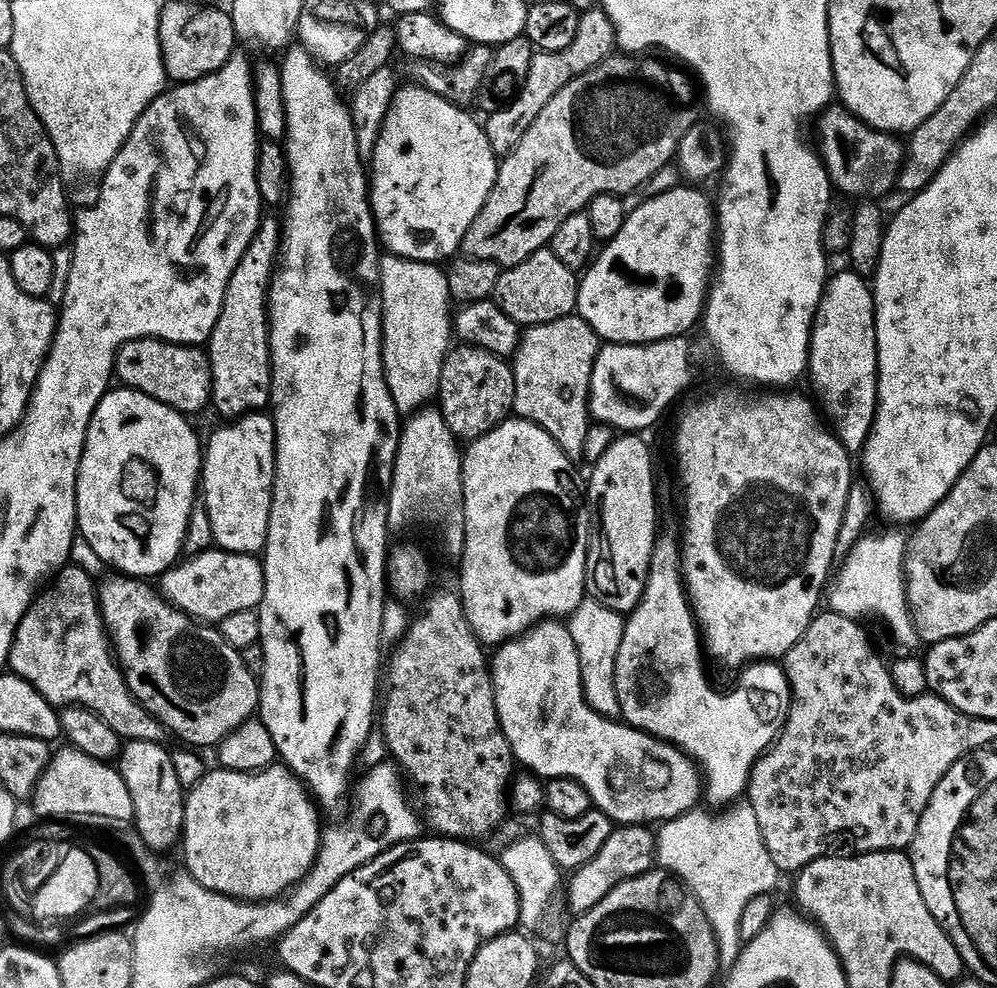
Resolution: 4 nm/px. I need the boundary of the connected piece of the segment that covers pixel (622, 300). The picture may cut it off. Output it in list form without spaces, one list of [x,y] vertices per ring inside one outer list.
[[[677,186],[671,188],[669,192],[650,198],[650,202],[638,206],[638,210],[629,212],[628,221],[624,223],[622,230],[618,230],[618,238],[607,241],[602,251],[595,257],[594,263],[583,273],[576,307],[579,316],[600,335],[601,341],[609,344],[652,344],[656,340],[669,340],[671,336],[691,333],[691,328],[701,323],[704,306],[708,302],[708,290],[718,263],[718,225],[713,201],[711,199],[708,201],[700,192],[703,191],[696,186]]]

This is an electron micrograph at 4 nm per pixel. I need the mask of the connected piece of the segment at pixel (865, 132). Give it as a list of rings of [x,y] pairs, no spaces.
[[[832,106],[821,112],[818,123],[815,143],[837,193],[864,196],[860,198],[883,198],[897,187],[900,169],[906,159],[906,148],[896,141],[899,139],[895,135],[879,132],[877,128],[864,124],[843,106]]]

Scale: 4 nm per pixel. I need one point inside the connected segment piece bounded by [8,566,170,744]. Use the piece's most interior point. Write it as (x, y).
(62, 647)

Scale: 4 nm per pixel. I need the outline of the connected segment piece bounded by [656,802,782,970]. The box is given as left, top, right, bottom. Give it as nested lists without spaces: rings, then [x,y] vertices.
[[[737,802],[727,810],[721,811],[724,812],[721,816],[711,816],[708,812],[700,811],[686,812],[676,820],[667,821],[661,827],[664,829],[658,832],[656,854],[659,867],[675,876],[702,906],[716,936],[716,948],[720,951],[719,967],[730,970],[736,965],[736,960],[742,951],[738,934],[738,922],[742,922],[742,910],[746,910],[747,904],[753,898],[775,893],[775,888],[782,880],[782,873],[778,870],[770,850],[766,850],[766,842],[762,838],[762,826],[758,826],[758,818],[751,804]]]

